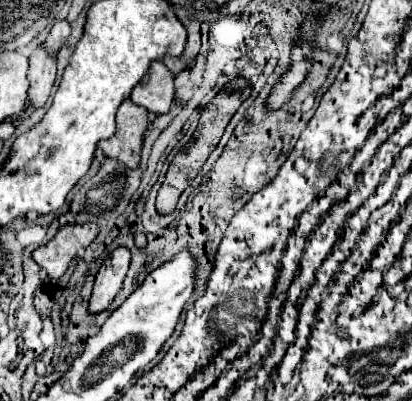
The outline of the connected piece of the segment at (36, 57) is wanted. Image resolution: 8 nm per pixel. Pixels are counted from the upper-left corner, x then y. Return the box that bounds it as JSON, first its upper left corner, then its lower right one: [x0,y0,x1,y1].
[29,44,57,108]

